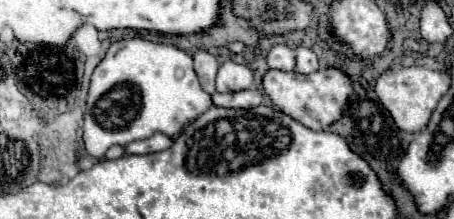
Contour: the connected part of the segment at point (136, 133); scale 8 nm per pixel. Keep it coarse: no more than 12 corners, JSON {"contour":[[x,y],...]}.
{"contour":[[118,40],[92,74],[84,148],[102,160],[210,106],[190,54]]}

